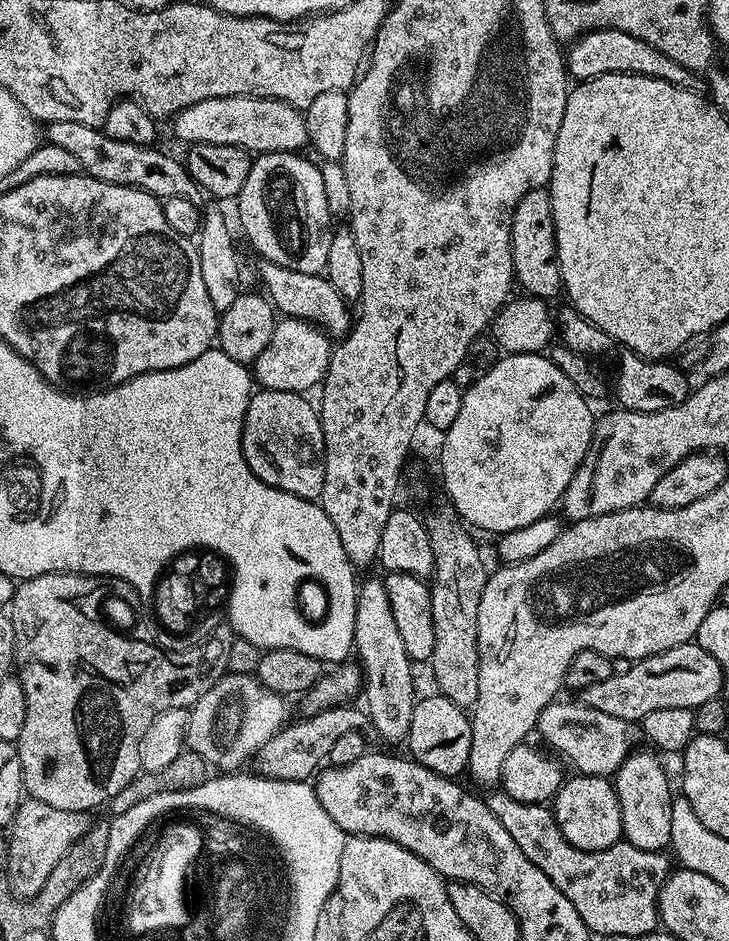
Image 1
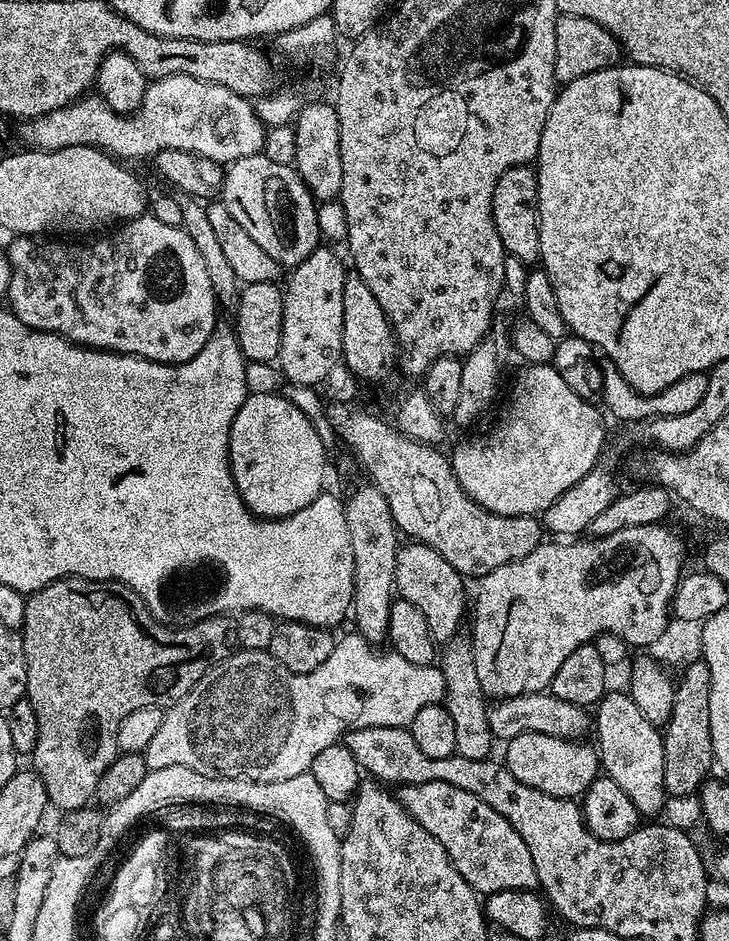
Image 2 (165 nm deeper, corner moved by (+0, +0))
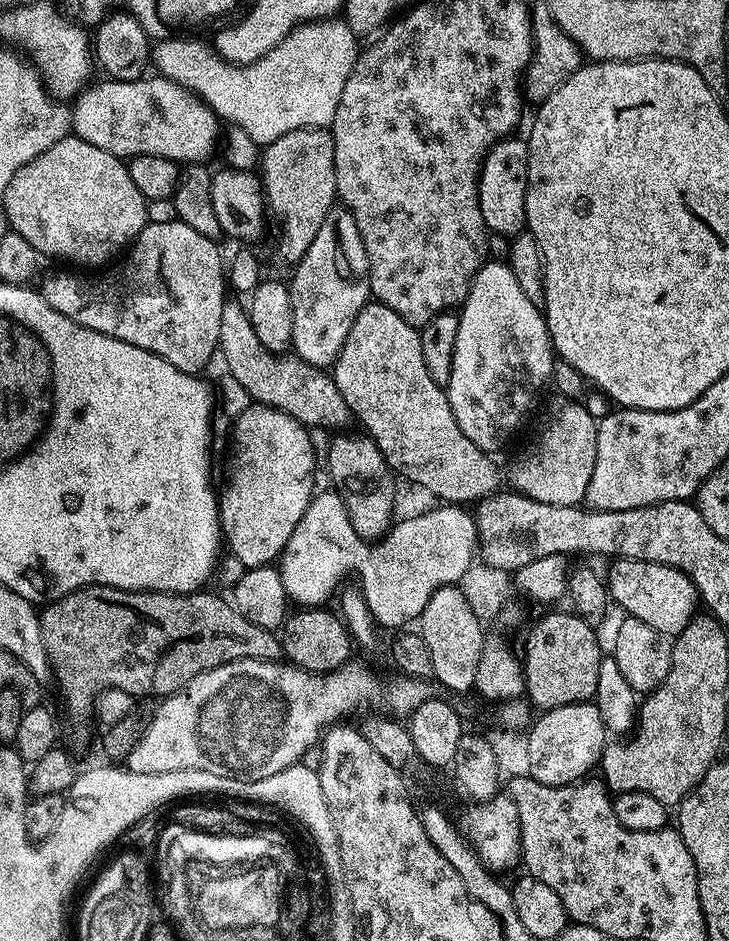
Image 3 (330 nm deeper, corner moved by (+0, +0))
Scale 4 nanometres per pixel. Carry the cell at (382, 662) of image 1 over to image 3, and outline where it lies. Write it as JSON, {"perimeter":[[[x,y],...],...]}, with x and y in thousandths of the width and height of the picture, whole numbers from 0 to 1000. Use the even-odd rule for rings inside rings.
{"perimeter":[[[461,461],[455,473],[450,476],[450,502],[455,505],[460,522],[472,530],[472,540],[477,543],[477,553],[486,559],[490,571],[495,575],[516,576],[528,569],[540,557],[538,542],[538,526],[540,524],[540,504],[532,496],[529,487],[519,478],[519,474],[503,461],[494,463],[472,463],[477,461]]]}

